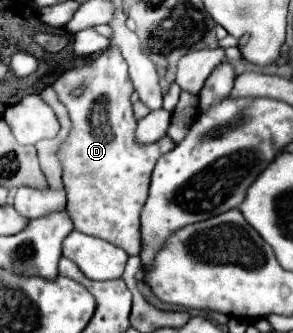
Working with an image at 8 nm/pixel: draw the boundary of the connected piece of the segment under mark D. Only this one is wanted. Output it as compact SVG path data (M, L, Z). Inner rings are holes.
M109 46L89 66L69 70L53 84L71 118L69 136L59 146L57 156L63 166L63 184L69 200L67 212L75 230L103 238L137 256L141 252L139 218L147 200L151 170L159 156L169 152L175 142L167 136L149 146L135 142L133 130L137 120L133 118L129 102L133 84L127 74L127 64L117 50L119 48ZM73 88L83 88L81 96L73 98Z

